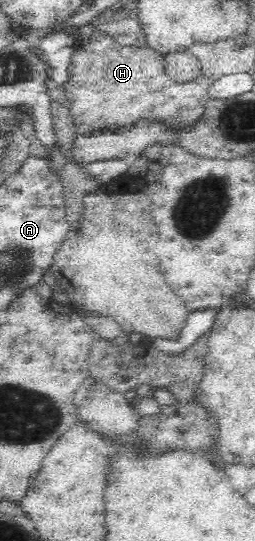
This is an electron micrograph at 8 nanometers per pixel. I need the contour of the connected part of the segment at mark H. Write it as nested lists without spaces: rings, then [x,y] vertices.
[[[94,31],[87,39],[76,38],[73,42],[73,54],[69,62],[69,79],[61,87],[66,95],[68,110],[72,114],[78,135],[101,134],[122,129],[141,119],[163,120],[171,127],[189,127],[197,122],[205,112],[207,90],[204,78],[197,78],[187,84],[169,82],[169,74],[165,74],[163,54],[151,48],[134,48],[119,46],[109,35]]]

